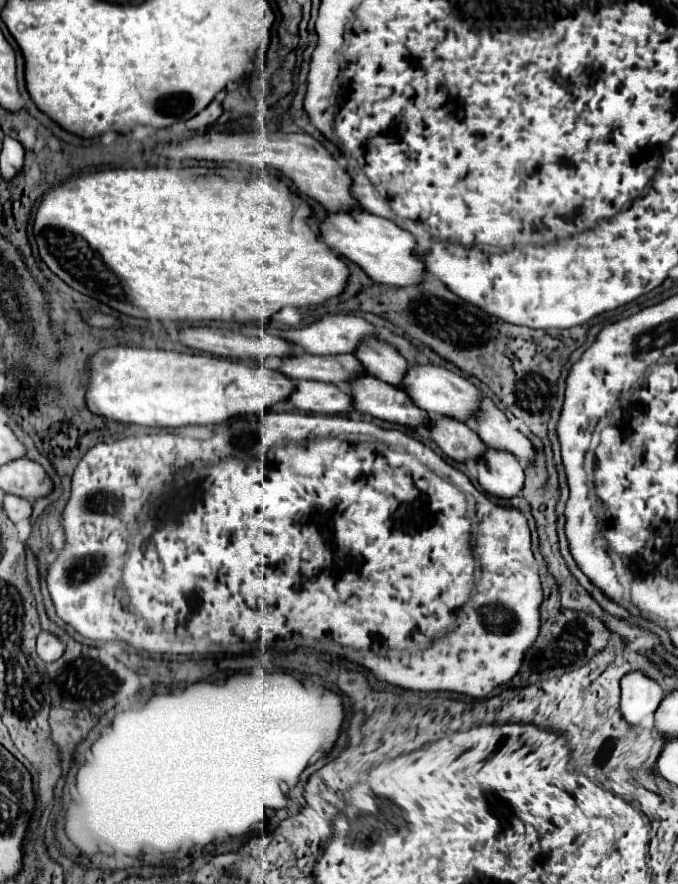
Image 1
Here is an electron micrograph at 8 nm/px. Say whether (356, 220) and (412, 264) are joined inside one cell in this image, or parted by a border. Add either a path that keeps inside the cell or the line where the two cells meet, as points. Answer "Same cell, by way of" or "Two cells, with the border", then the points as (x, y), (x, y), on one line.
Same cell, by way of (386, 243)

